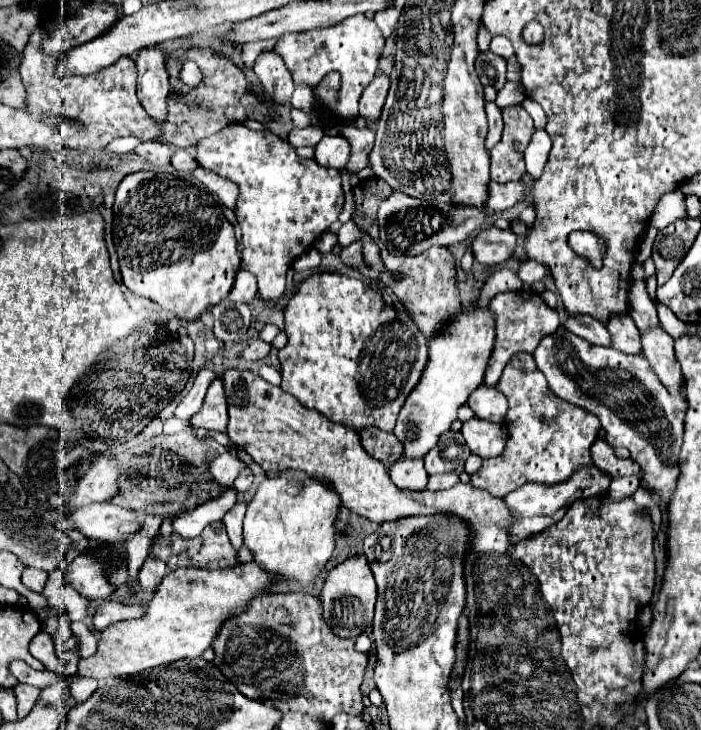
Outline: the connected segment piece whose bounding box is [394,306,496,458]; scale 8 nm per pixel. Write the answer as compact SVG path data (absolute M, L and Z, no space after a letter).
M474 306L472 310L458 312L452 320L444 322L442 330L428 340L428 364L422 380L406 398L394 434L404 440L404 458L424 458L436 446L442 432L456 420L456 412L466 404L468 396L484 382L484 372L494 348L494 314L488 308Z

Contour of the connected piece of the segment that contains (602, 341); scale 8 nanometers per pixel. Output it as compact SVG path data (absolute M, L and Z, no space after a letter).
M578 316L578 318L568 318L566 322L566 328L570 332L574 332L576 336L588 340L590 344L596 344L596 346L610 346L610 334L606 330L606 326L590 316Z

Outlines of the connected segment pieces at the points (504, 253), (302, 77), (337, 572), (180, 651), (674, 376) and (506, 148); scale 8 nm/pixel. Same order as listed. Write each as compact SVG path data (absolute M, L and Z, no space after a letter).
M490 226L472 240L472 254L474 260L482 266L498 266L514 254L514 246L516 234L512 230L500 230L496 226Z
M354 14L354 16L348 16L342 22L338 22L334 26L328 26L328 28L314 28L310 32L282 34L276 40L274 52L278 56L282 56L282 60L286 62L286 68L292 72L292 78L294 78L296 86L308 86L308 88L314 90L328 72L338 72L340 74L340 90L338 90L338 96L336 96L336 106L326 108L318 116L320 116L322 122L342 122L342 120L358 118L358 100L360 100L364 88L374 80L374 76L378 72L378 60L380 60L382 48L384 48L384 36L382 36L380 28L376 26L376 22L368 20L364 14Z
M364 554L352 556L346 562L332 568L328 574L328 580L322 588L320 600L324 604L324 618L330 624L330 628L334 630L334 634L338 634L340 638L356 638L356 636L360 636L360 632L370 630L372 620L374 620L376 596L378 596L376 580L370 572L370 566L368 566L368 560Z
M254 562L222 570L178 568L168 572L144 616L138 620L110 624L100 634L96 654L80 660L78 674L104 682L114 676L132 676L182 658L198 658L212 644L222 620L238 616L238 612L242 612L242 604L268 586L270 576L266 576Z
M662 326L642 332L642 348L644 348L644 356L648 358L652 370L662 380L666 390L674 396L682 392L684 376L678 358L674 354L674 340L662 330Z
M510 106L502 110L502 140L490 150L490 178L494 182L514 182L524 174L524 150L534 132L532 118L524 108Z

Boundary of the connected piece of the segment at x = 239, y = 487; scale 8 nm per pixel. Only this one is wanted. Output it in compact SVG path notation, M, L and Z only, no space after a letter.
M244 468L233 482L234 492L237 494L248 490L251 487L252 482L253 475L251 470L249 468Z

